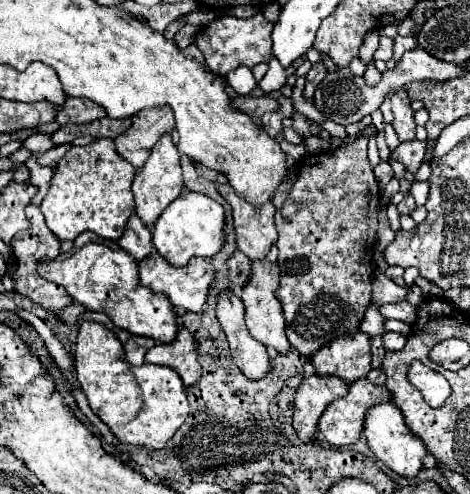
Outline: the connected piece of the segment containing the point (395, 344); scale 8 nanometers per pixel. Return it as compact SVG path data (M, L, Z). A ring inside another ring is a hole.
M385 333L383 335L385 349L399 349L405 341L407 341L407 337L405 335L399 335L399 333Z

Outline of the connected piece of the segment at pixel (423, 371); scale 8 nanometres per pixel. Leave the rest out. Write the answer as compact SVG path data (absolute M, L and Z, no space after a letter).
M415 361L411 365L409 381L423 393L425 401L431 407L441 407L445 403L445 399L449 397L449 393L451 393L451 387L449 387L447 379L441 373L425 367L419 361Z

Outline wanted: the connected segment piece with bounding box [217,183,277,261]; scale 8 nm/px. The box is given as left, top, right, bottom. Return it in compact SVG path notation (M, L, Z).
M229 183L217 185L221 197L233 209L233 229L237 249L241 249L249 259L263 259L269 247L277 241L277 231L273 223L275 207L271 201L263 205L253 205L239 197Z

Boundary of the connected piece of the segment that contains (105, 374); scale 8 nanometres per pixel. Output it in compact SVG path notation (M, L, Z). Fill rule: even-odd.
M83 321L79 327L77 343L75 343L75 375L77 381L93 409L93 413L109 425L113 435L121 443L137 445L137 447L147 447L147 449L163 449L165 443L175 435L175 431L183 425L183 421L189 415L189 401L187 401L187 389L171 367L165 365L153 365L153 363L143 363L143 365L131 365L125 359L125 349L121 341L115 337L113 331L109 331L103 323L97 321Z

